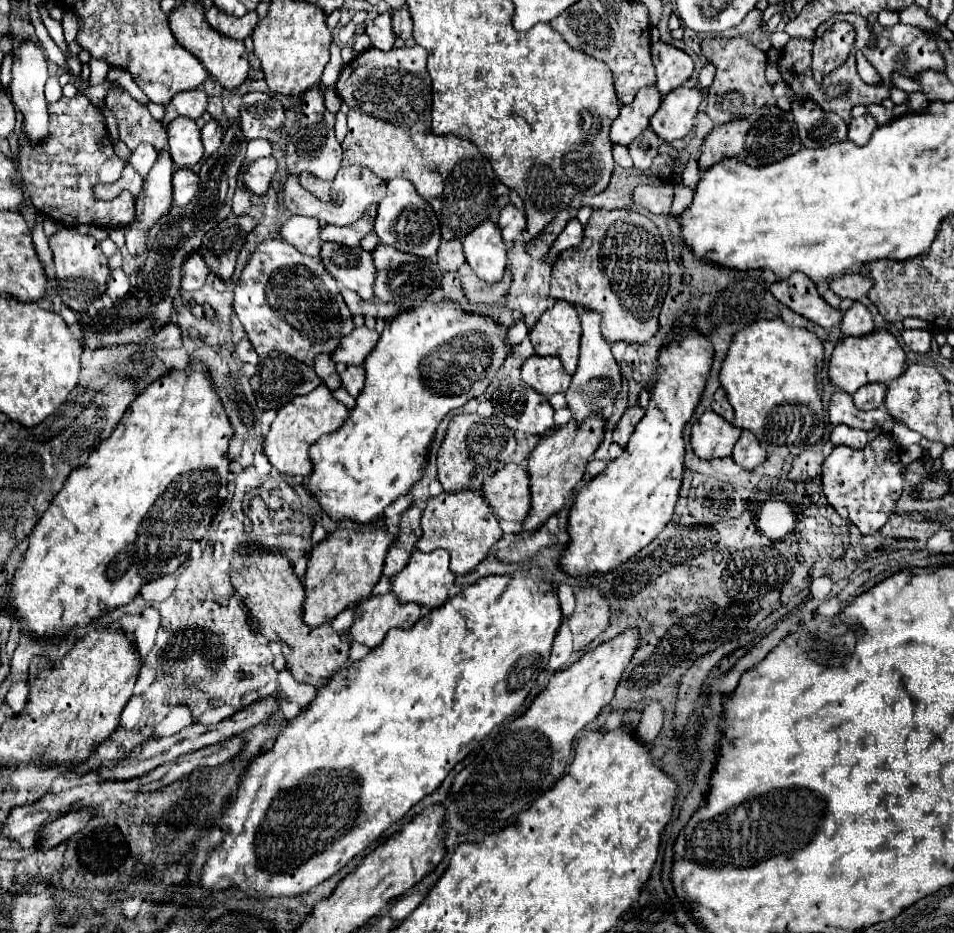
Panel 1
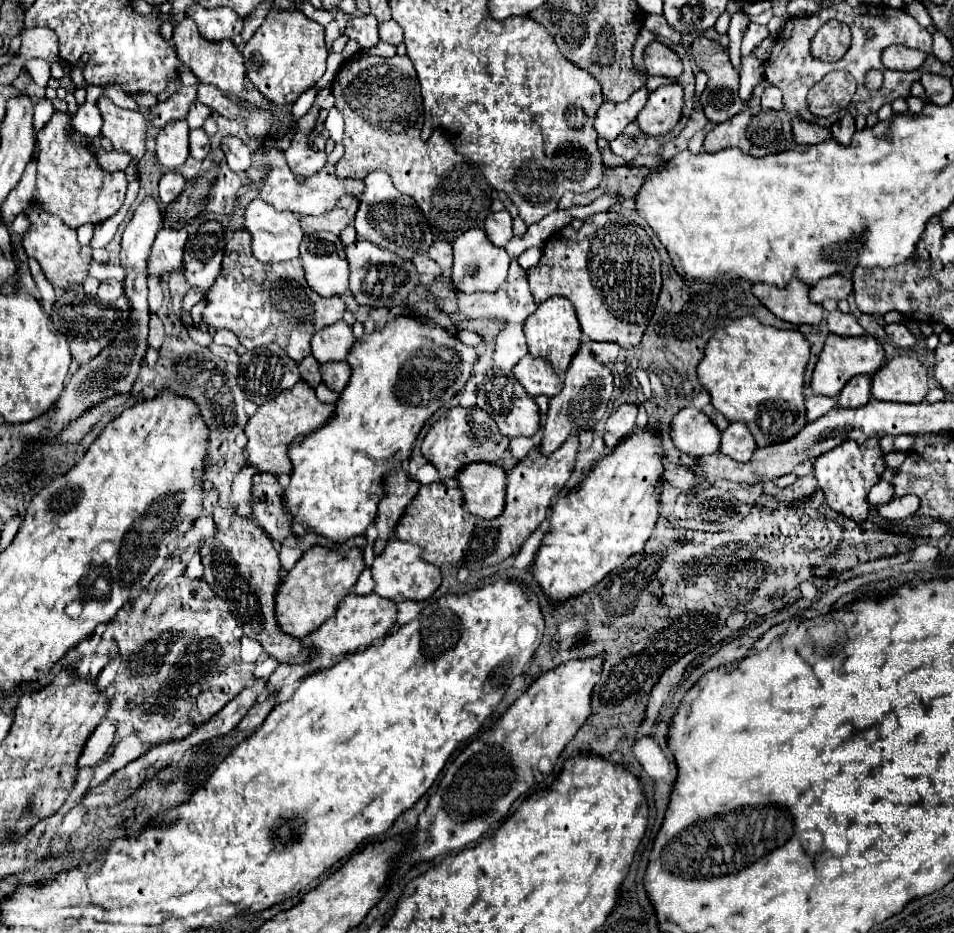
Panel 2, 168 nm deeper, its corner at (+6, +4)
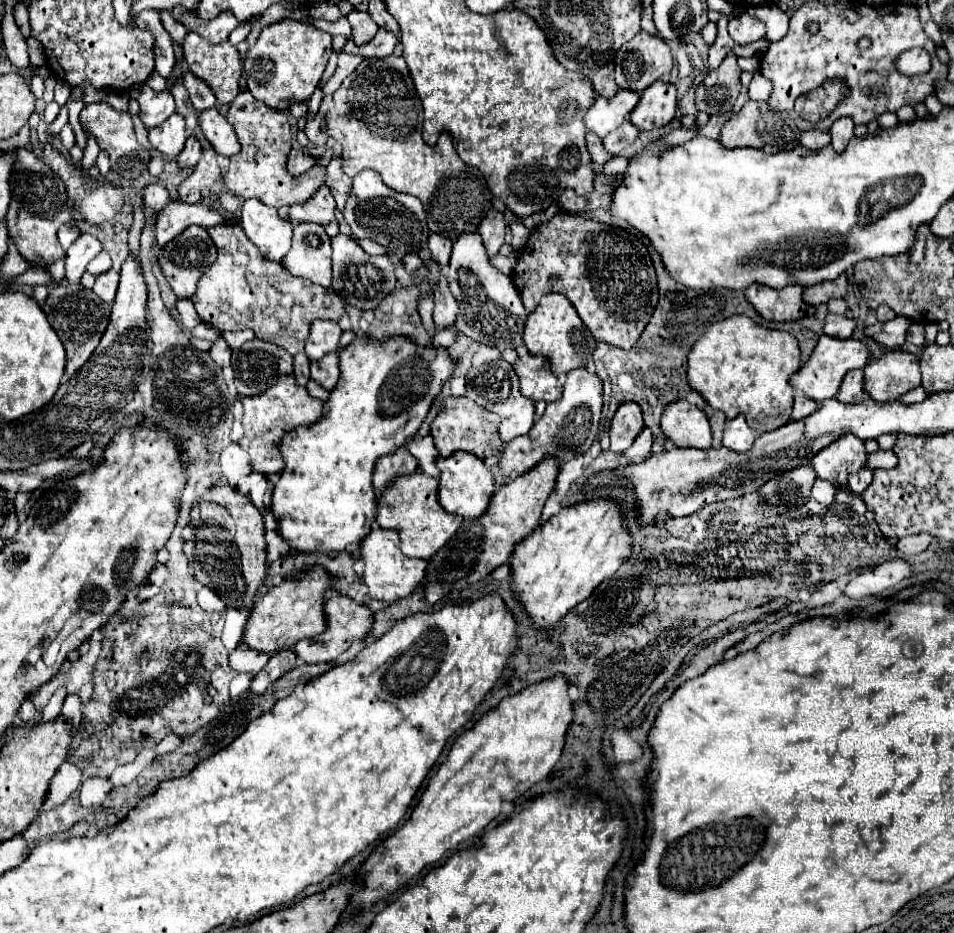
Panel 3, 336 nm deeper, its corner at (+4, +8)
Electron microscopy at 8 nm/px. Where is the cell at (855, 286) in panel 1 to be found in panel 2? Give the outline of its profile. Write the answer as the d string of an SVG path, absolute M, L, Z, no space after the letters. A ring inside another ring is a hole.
M832 275L828 279L820 279L816 287L810 289L810 301L822 303L824 299L846 299L852 293L852 281L844 279L842 275Z

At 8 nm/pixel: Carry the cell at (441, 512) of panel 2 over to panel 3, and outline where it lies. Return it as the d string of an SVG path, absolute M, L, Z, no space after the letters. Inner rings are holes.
M424 473L398 477L378 499L378 525L382 529L396 529L400 533L400 549L406 557L430 559L434 557L462 525L460 515L442 511L438 503L438 479Z

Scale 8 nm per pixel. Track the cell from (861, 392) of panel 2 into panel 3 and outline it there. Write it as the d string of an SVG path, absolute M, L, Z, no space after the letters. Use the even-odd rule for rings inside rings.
M854 369L854 371L848 371L846 373L836 399L840 403L862 403L866 399L862 369Z

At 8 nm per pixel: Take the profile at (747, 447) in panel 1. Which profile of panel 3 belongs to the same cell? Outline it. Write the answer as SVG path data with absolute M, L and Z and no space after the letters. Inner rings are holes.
M742 415L726 421L726 429L724 429L724 437L722 437L724 447L744 453L744 451L750 451L750 447L754 445L754 439L756 439L756 435L754 435L754 431L750 431L750 427L748 427L746 419L742 419Z

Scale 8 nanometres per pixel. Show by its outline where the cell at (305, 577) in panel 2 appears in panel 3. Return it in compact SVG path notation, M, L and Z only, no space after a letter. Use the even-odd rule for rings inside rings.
M324 567L304 569L298 575L284 579L278 587L268 589L258 603L246 623L246 631L242 641L262 653L276 653L280 649L290 649L296 645L298 639L314 637L326 629L326 615L324 615L324 593L334 587L332 575Z

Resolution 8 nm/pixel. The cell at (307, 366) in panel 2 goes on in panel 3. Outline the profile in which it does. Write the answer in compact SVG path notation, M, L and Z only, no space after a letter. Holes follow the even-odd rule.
M306 353L294 355L294 377L296 383L302 387L310 381L310 359L306 357Z

